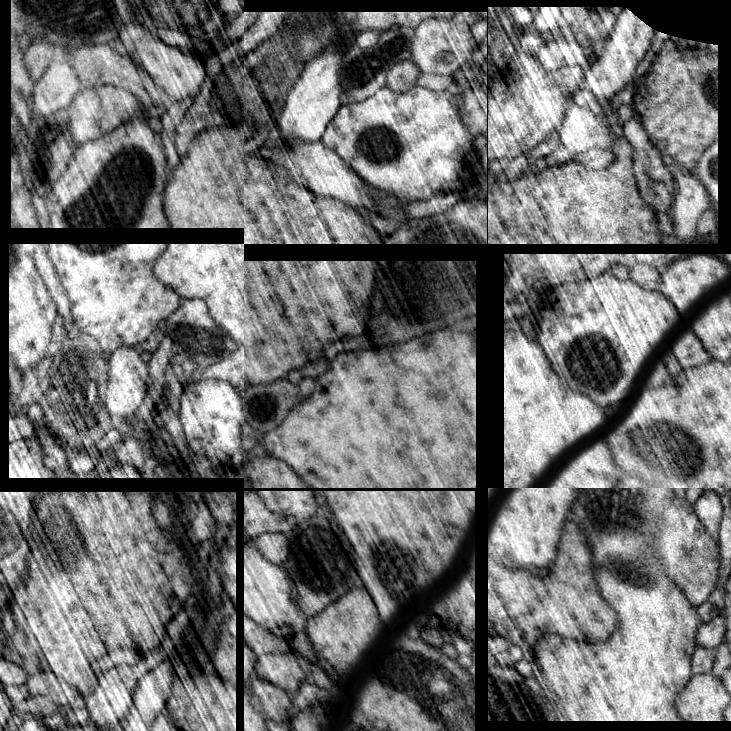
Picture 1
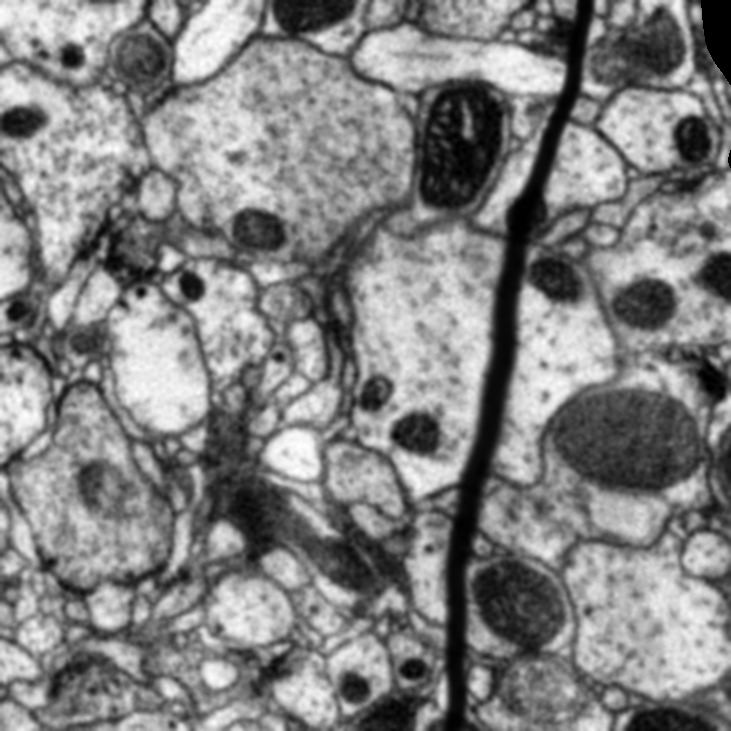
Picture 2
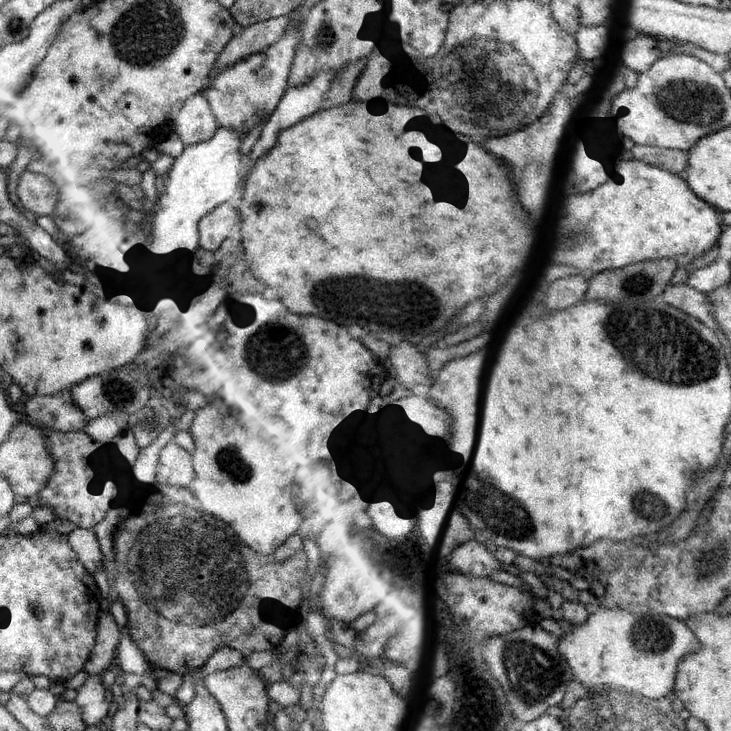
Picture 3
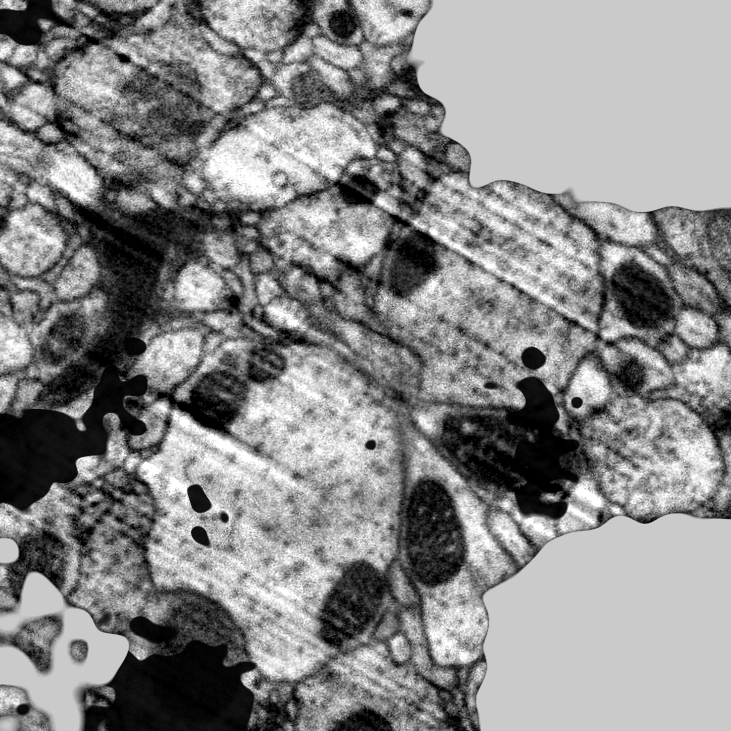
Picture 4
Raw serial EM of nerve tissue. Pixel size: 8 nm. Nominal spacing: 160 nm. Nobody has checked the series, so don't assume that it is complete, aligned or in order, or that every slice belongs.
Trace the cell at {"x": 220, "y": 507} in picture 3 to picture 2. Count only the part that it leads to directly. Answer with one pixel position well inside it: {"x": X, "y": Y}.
{"x": 163, "y": 381}

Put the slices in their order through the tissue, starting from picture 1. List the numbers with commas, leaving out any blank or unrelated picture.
1, 2, 4, 3

